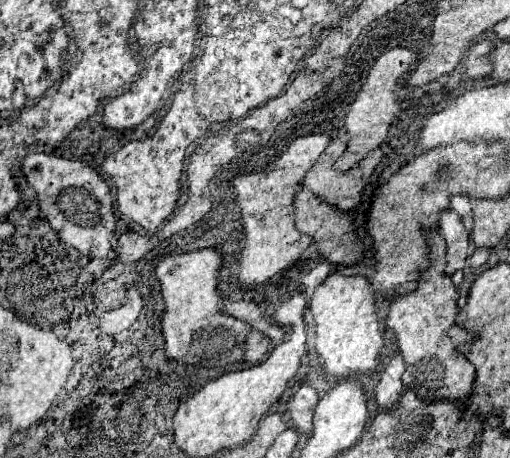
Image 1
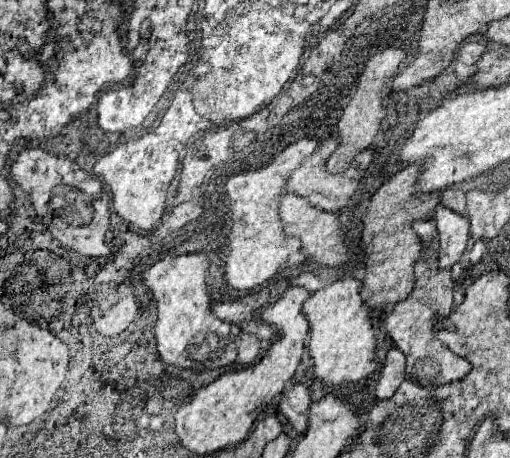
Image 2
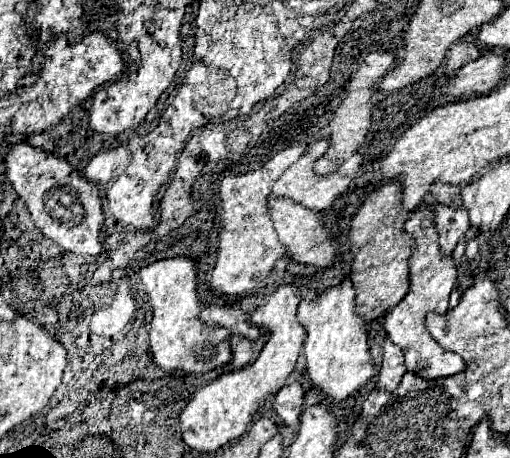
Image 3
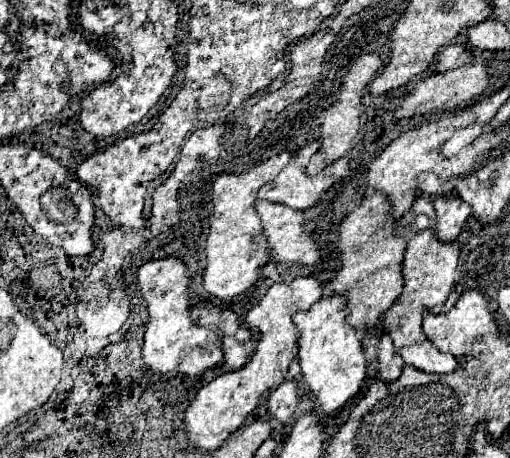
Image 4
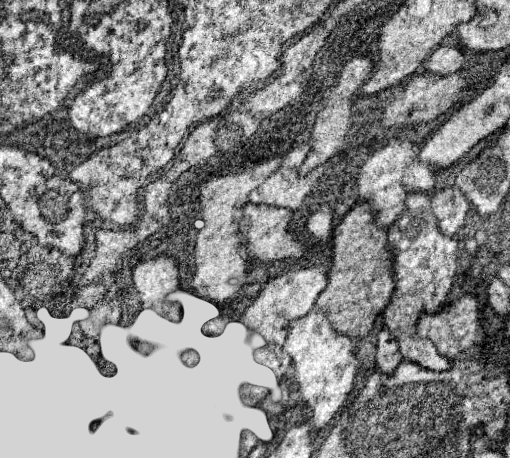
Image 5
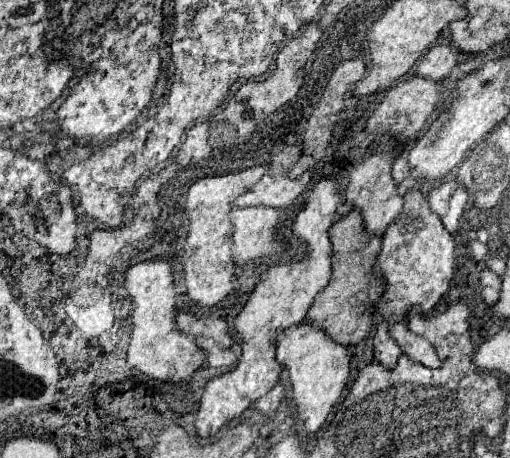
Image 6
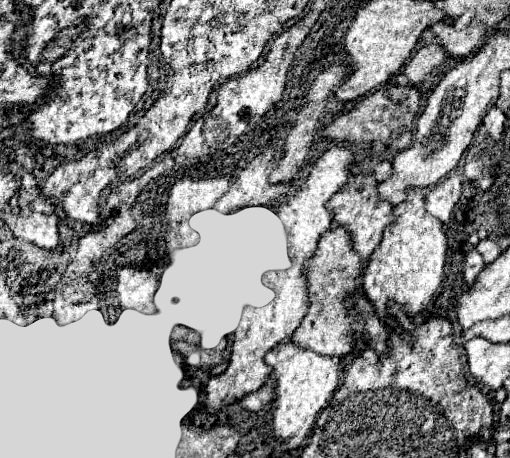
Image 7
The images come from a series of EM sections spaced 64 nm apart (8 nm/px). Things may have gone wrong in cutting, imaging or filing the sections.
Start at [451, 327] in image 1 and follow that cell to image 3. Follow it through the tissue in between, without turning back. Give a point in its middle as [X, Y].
[432, 276]

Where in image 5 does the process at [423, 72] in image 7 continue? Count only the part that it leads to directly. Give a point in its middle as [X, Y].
[446, 60]

